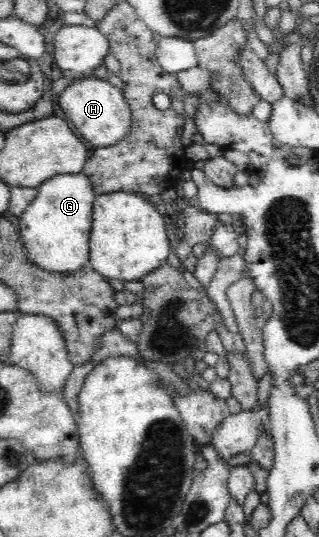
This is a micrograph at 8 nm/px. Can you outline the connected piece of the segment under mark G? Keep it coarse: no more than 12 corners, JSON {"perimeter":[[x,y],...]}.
{"perimeter":[[84,173],[44,181],[19,217],[30,265],[88,266],[93,203]]}

